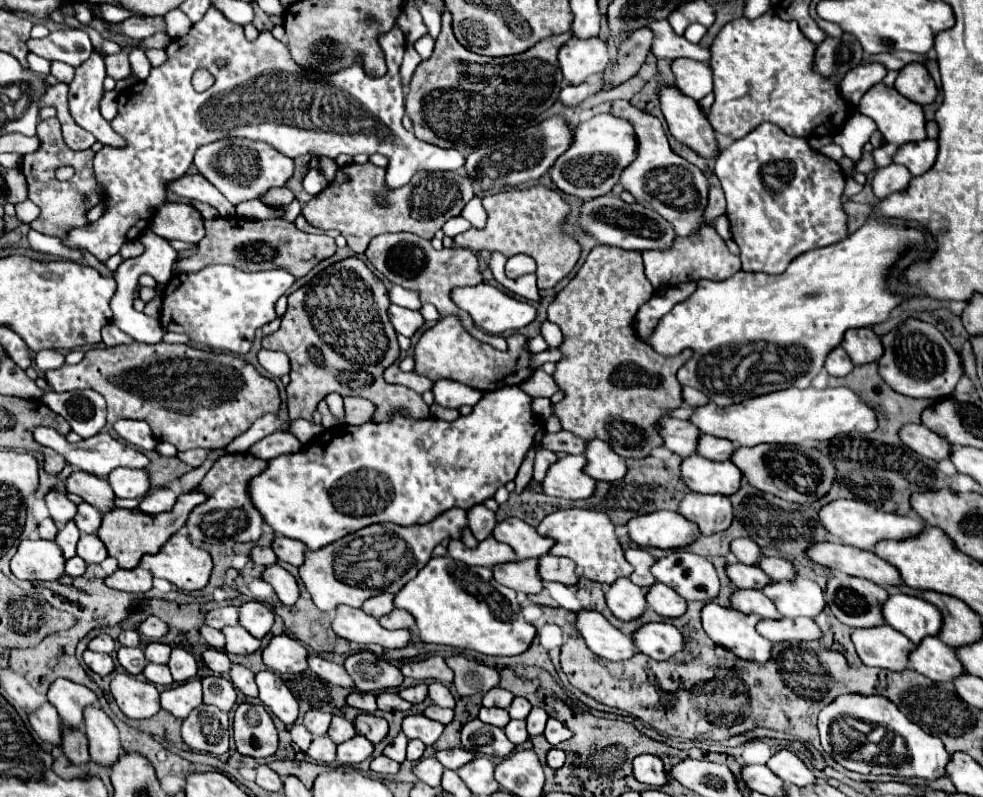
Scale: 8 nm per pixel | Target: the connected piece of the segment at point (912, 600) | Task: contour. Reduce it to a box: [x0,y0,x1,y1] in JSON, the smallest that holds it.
[883,594,941,644]

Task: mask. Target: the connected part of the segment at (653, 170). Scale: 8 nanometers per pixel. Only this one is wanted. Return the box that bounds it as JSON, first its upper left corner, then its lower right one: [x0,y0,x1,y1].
[611,100,709,236]

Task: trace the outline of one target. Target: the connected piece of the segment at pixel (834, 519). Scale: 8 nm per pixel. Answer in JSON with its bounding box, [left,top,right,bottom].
[819,500,923,550]

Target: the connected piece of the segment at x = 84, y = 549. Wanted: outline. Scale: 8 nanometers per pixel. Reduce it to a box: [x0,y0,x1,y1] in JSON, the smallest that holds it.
[77,534,107,564]

